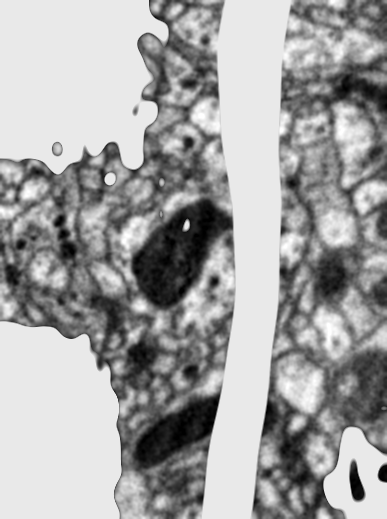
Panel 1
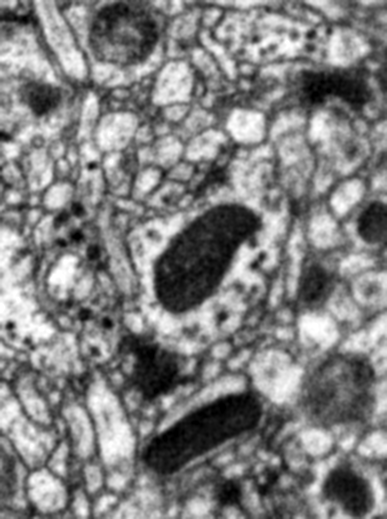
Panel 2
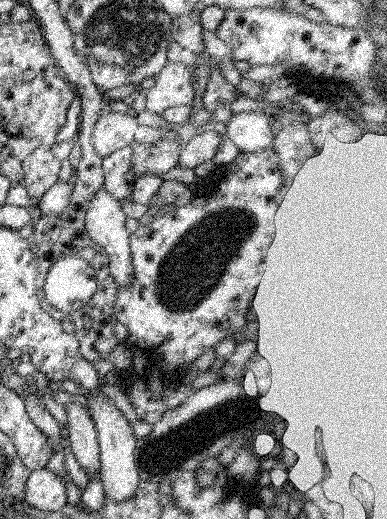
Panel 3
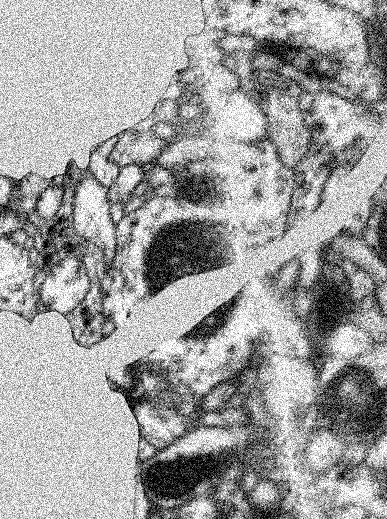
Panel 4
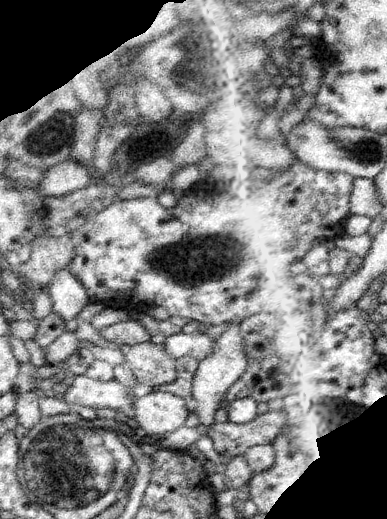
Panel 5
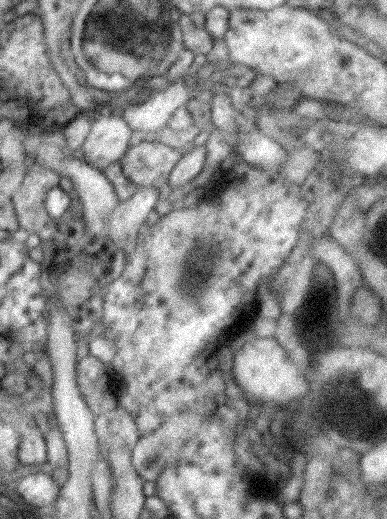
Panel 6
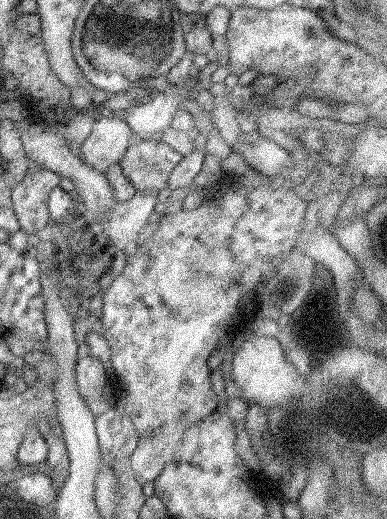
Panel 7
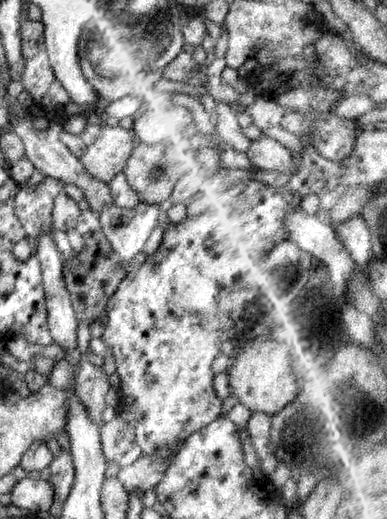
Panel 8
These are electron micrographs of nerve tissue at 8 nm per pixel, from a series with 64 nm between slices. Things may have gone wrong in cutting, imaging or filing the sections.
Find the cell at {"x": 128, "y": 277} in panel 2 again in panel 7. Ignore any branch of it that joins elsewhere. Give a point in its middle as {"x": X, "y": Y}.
{"x": 96, "y": 193}

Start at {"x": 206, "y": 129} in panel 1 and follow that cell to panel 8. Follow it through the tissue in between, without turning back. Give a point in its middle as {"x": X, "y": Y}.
{"x": 267, "y": 154}

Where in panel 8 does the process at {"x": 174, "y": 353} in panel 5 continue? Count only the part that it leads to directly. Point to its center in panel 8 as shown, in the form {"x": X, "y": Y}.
{"x": 128, "y": 230}

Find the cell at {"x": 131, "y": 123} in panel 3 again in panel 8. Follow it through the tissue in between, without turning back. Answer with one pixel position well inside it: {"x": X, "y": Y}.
{"x": 107, "y": 159}

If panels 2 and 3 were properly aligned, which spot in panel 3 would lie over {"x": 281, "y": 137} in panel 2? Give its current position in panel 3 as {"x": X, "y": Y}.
{"x": 281, "y": 137}

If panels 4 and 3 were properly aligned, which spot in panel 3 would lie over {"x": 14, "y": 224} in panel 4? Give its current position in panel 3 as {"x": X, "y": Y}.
{"x": 17, "y": 219}

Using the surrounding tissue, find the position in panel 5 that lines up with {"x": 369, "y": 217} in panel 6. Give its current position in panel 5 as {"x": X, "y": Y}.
{"x": 49, "y": 162}

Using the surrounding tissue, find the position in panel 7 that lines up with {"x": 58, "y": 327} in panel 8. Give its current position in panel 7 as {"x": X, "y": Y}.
{"x": 54, "y": 320}

